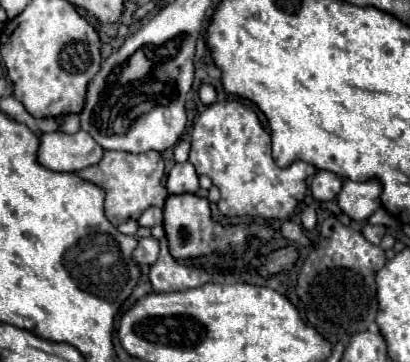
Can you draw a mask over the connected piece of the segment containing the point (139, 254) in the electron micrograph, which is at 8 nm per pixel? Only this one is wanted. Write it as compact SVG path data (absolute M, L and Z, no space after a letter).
M147 237L147 239L139 239L139 245L135 247L131 257L135 259L135 263L143 267L143 265L153 265L157 255L159 255L159 241L153 237Z

